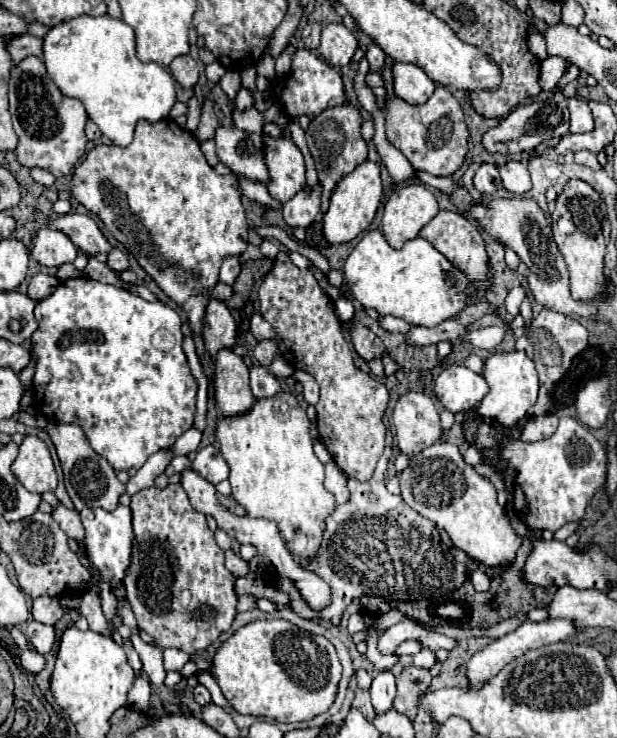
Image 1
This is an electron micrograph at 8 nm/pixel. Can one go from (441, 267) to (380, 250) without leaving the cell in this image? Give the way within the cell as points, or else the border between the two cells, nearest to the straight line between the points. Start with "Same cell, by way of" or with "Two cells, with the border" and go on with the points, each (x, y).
Same cell, by way of (407, 261)

